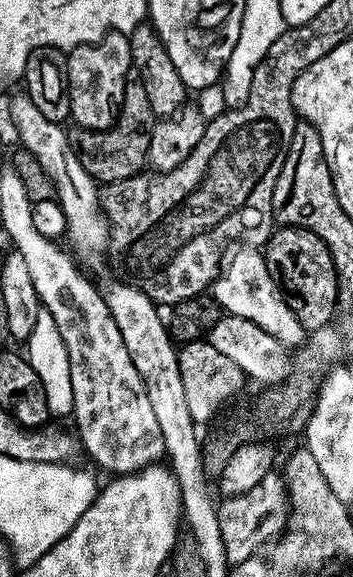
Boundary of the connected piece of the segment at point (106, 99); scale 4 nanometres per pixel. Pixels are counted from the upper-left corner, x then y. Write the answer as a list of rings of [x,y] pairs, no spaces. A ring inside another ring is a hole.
[[[106,32],[96,44],[81,44],[67,56],[69,70],[69,114],[78,129],[109,128],[123,106],[123,90],[131,78],[131,50],[128,35]]]

